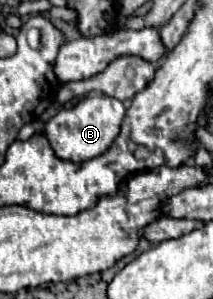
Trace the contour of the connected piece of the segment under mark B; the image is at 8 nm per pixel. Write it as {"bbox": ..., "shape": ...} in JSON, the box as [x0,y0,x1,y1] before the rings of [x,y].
{"bbox":[44,95,126,163],"shape":[[[86,95],[74,109],[62,109],[58,115],[54,115],[46,123],[44,135],[50,141],[50,147],[54,149],[58,159],[82,163],[102,155],[112,145],[112,141],[120,133],[120,123],[124,119],[124,113],[126,113],[124,105],[114,97]]]}

